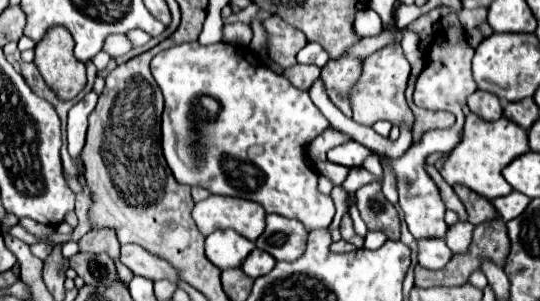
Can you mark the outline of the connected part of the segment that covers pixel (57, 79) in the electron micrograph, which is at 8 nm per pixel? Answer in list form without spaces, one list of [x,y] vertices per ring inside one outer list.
[[[63,26],[49,28],[35,46],[35,64],[61,100],[75,98],[87,84],[85,64],[73,56],[73,46],[73,36]]]

